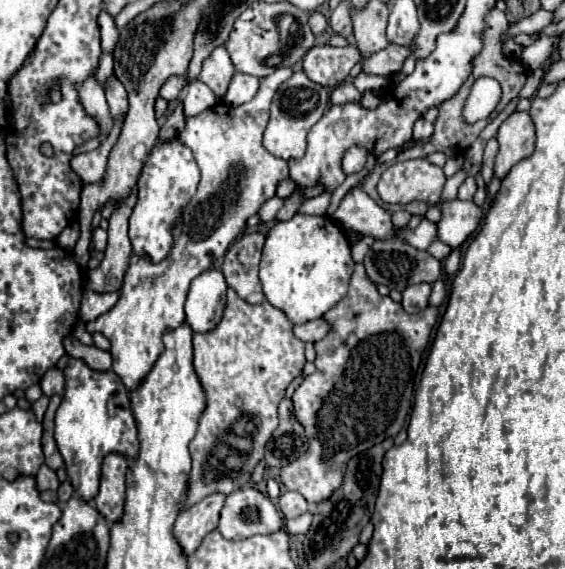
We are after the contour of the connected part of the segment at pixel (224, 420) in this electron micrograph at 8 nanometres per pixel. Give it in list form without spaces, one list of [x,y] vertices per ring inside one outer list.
[[[230,288],[220,326],[206,334],[194,334],[194,370],[206,394],[206,408],[198,418],[198,430],[190,442],[192,468],[182,510],[192,508],[210,494],[230,494],[250,480],[256,462],[262,460],[270,434],[278,426],[278,402],[284,398],[286,386],[300,376],[304,364],[304,342],[294,338],[292,322],[286,314],[266,300],[262,304],[248,304]]]

